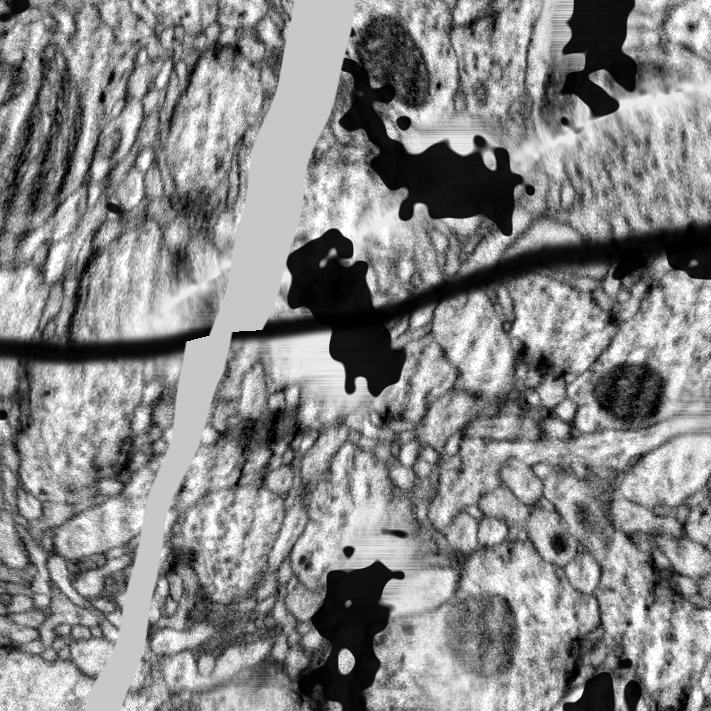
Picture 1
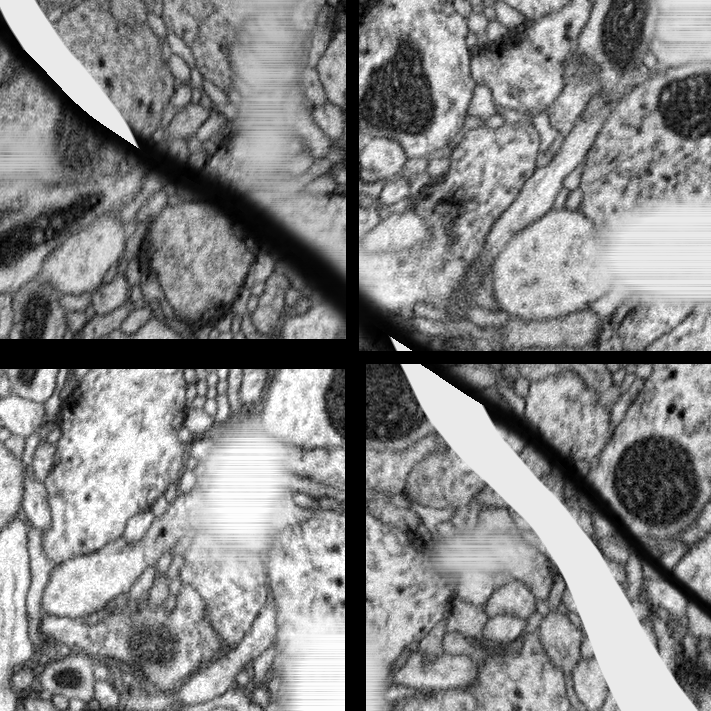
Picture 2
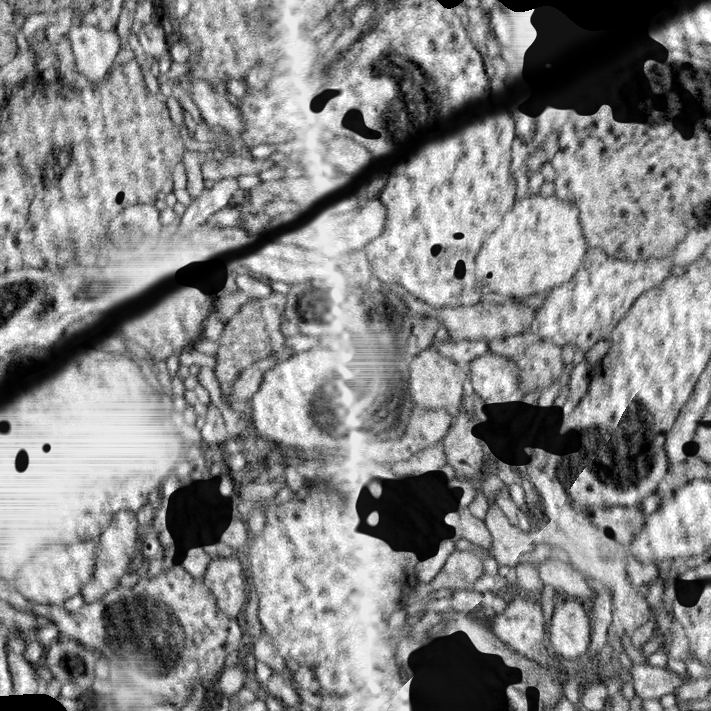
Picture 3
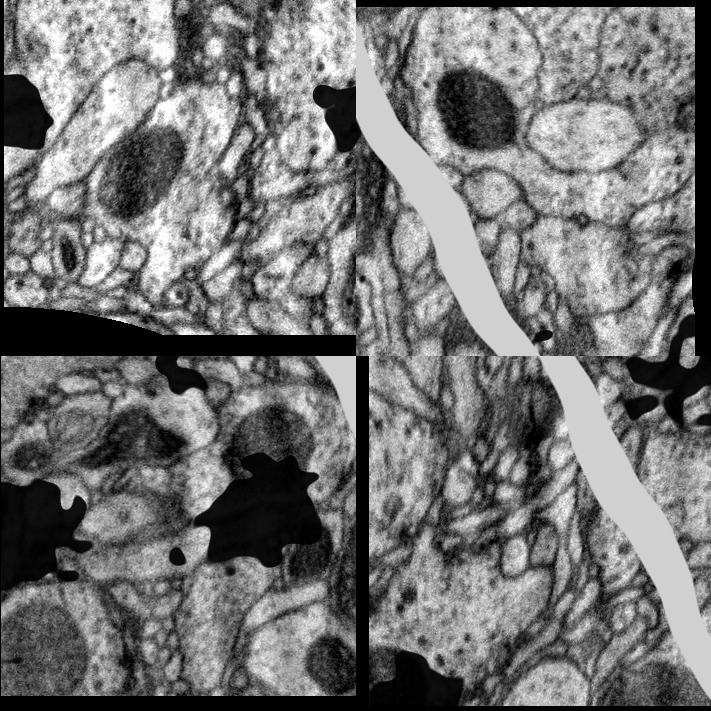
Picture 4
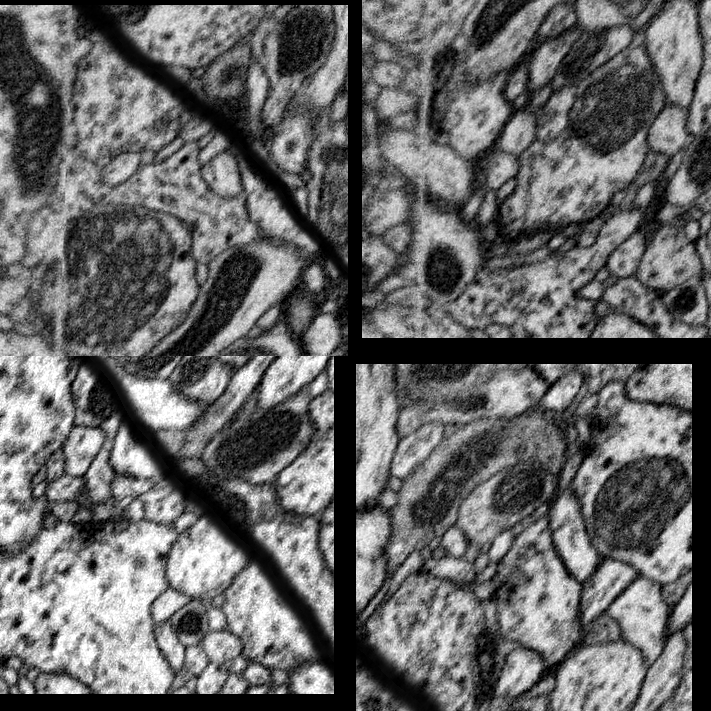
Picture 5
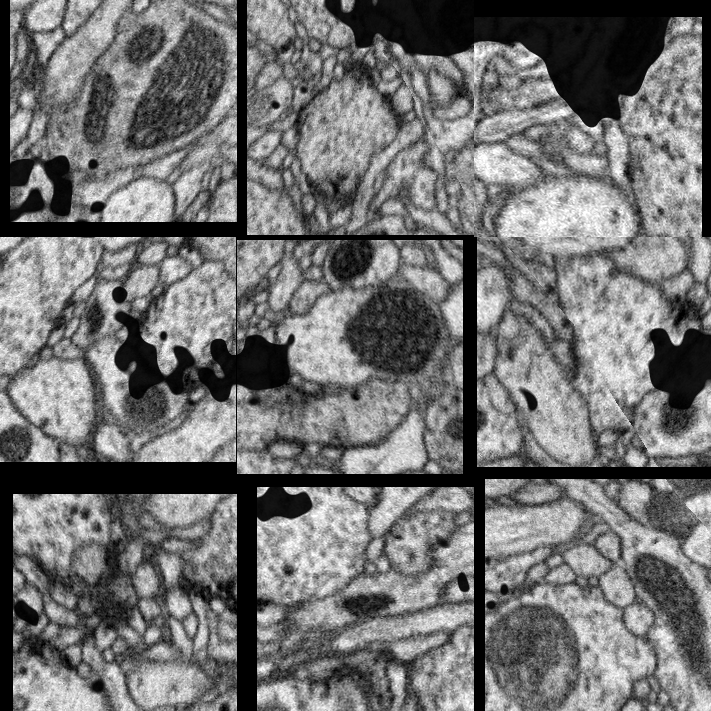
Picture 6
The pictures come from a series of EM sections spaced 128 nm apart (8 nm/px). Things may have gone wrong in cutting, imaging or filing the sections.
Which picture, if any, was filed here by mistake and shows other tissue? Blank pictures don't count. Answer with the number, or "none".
5

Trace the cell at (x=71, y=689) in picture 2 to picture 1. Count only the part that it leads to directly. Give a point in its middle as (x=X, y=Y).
(x=65, y=612)

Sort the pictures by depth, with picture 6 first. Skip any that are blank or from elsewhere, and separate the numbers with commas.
6, 1, 2, 3, 4

